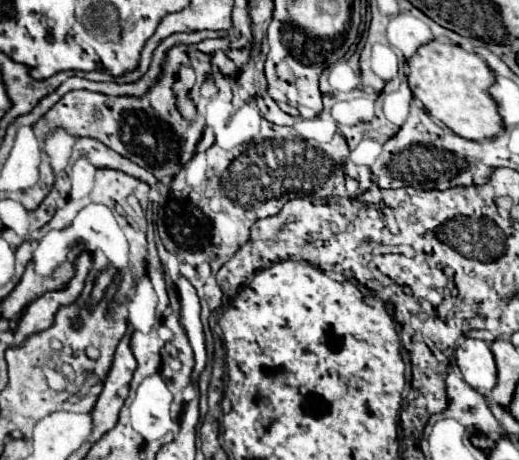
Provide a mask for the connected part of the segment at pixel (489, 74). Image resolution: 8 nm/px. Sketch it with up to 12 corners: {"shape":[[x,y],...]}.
{"shape":[[431,41],[407,61],[413,95],[459,137],[503,129],[479,55]]}

